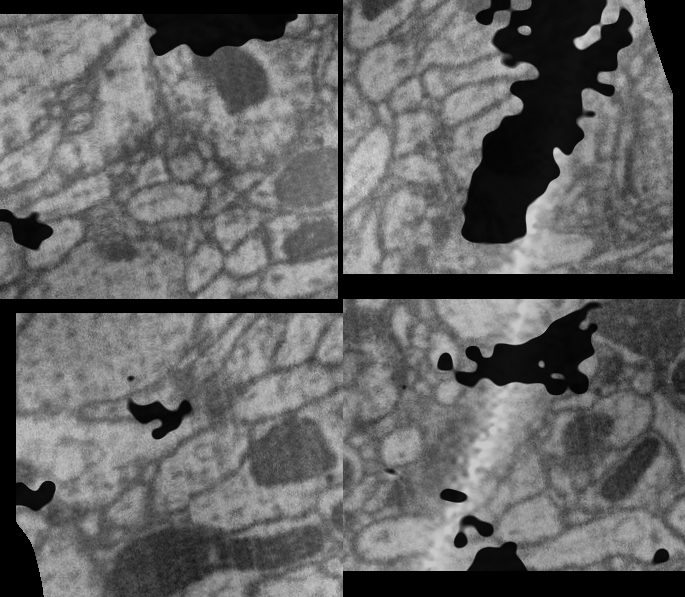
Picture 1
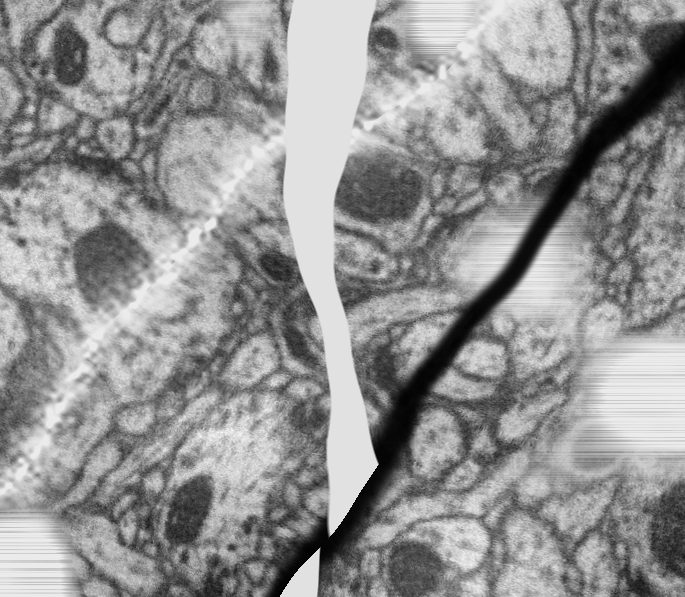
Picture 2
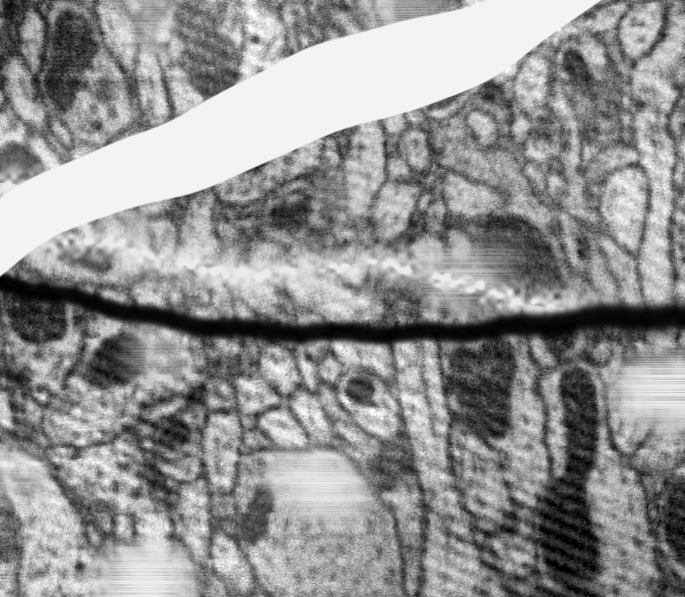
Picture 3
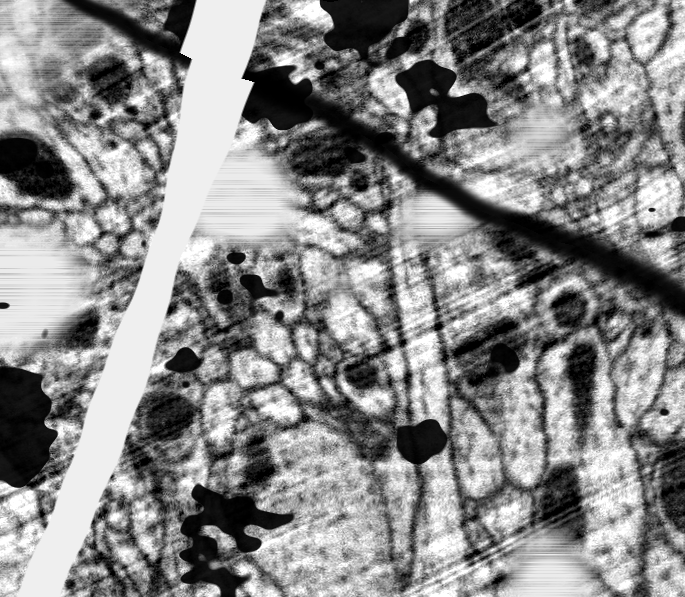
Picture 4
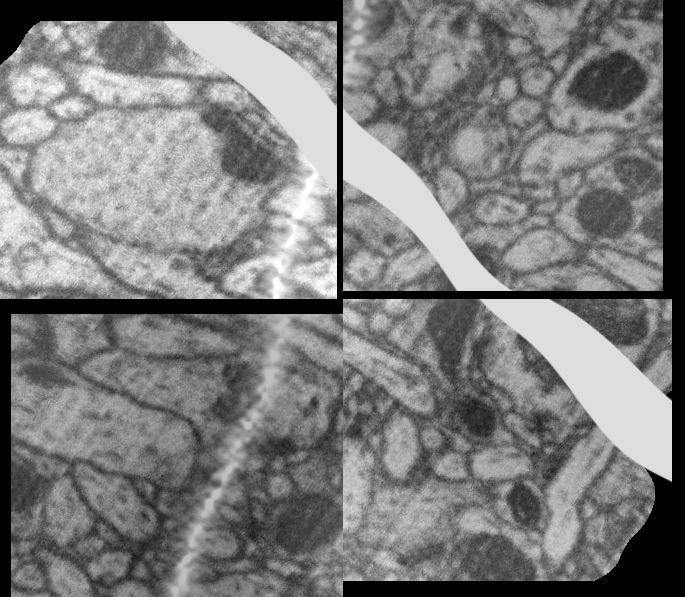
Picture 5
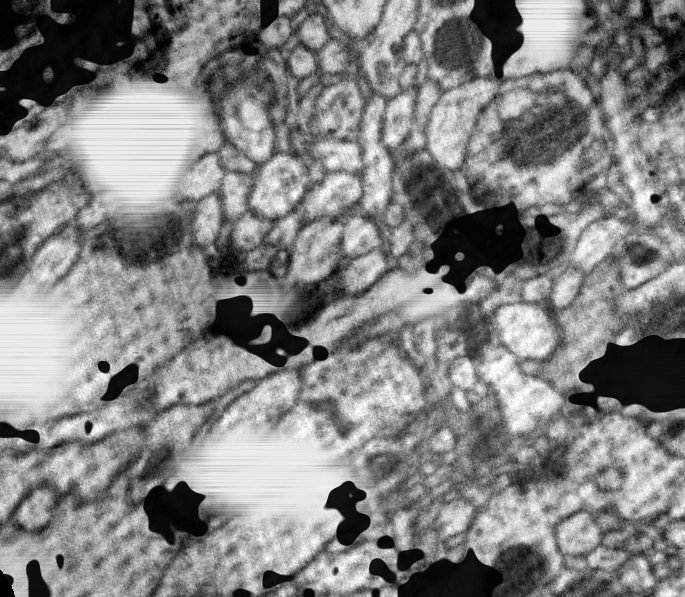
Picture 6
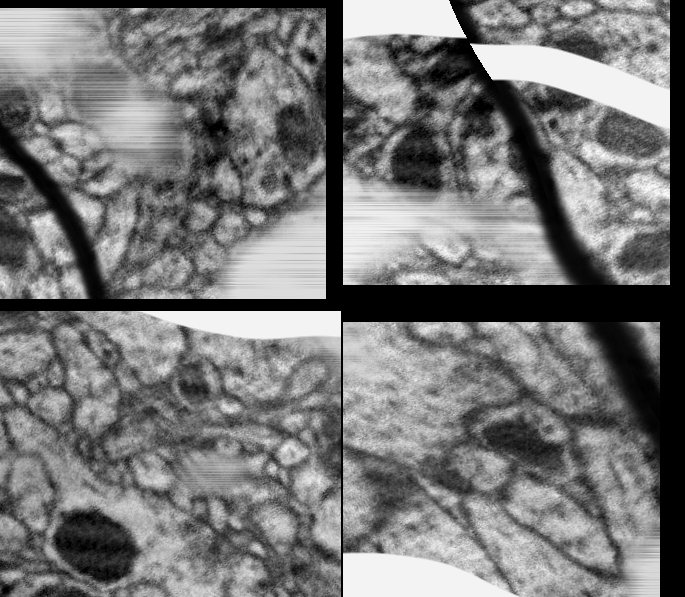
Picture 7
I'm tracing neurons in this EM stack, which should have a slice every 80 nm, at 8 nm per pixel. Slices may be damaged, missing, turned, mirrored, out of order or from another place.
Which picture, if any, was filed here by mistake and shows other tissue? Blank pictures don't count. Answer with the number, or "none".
2

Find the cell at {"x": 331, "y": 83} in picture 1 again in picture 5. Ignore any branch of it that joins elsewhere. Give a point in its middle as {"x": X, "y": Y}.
{"x": 535, "y": 82}

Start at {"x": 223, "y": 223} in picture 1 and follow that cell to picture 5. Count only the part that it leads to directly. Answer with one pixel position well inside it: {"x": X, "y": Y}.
{"x": 359, "y": 107}

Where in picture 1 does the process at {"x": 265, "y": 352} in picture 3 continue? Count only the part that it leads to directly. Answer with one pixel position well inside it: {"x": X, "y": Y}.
{"x": 252, "y": 257}

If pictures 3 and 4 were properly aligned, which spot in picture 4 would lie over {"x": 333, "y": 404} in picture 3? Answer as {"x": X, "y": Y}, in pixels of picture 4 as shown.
{"x": 339, "y": 387}

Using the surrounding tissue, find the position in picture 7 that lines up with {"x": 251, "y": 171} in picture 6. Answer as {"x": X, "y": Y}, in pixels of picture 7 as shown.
{"x": 79, "y": 181}

